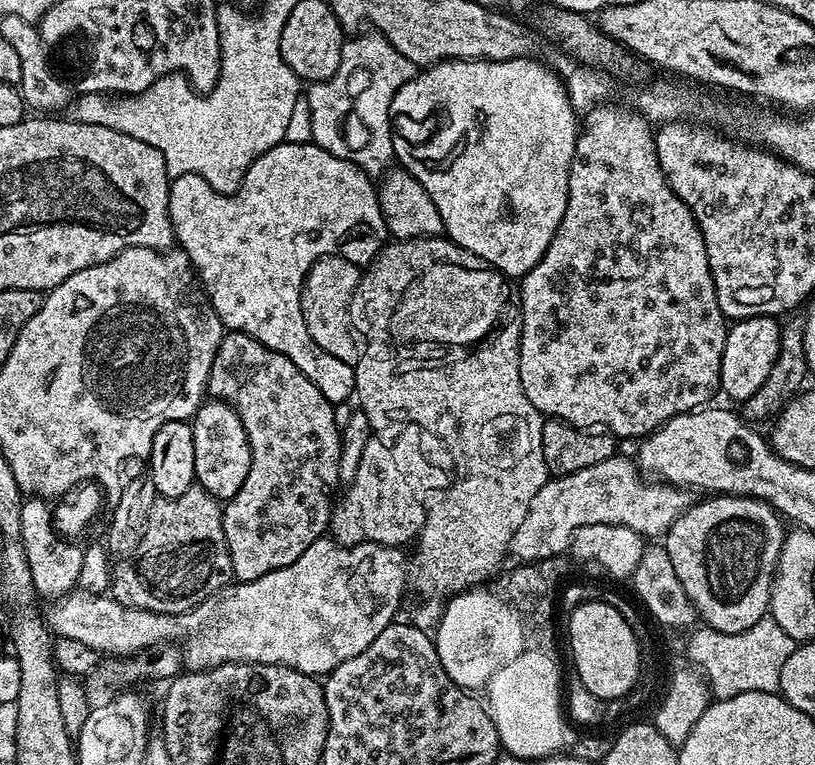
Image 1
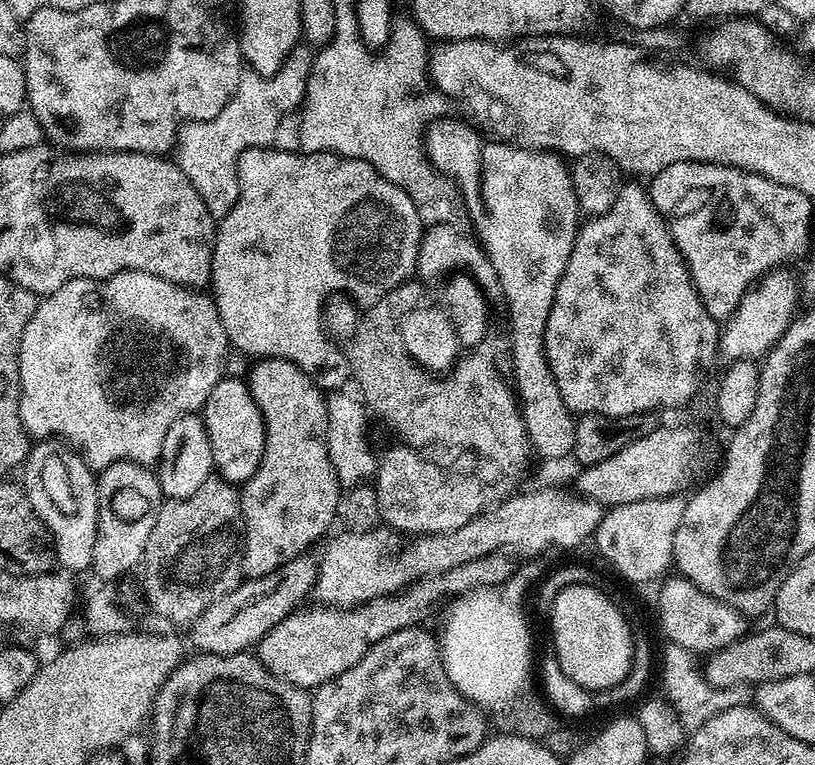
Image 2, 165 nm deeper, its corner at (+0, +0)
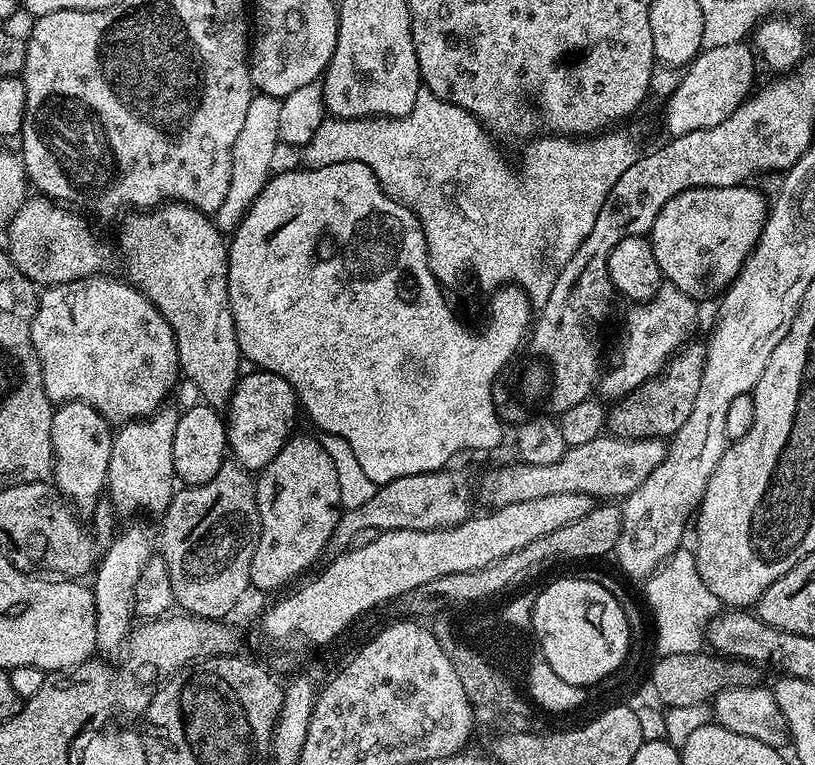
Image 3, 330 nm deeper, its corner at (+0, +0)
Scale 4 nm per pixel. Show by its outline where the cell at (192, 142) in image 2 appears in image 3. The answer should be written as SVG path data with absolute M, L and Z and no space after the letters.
M253 95L250 110L246 110L246 122L242 122L242 134L232 147L232 177L230 190L226 190L226 198L222 206L214 213L216 227L225 234L236 231L248 208L258 198L258 194L268 185L270 179L270 158L274 146L280 142L279 108L281 101L272 96Z

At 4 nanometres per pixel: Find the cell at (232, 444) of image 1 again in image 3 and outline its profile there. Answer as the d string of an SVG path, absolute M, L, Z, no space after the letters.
M252 370L252 373L241 375L232 392L232 399L226 409L226 427L228 430L228 452L231 459L249 472L259 473L282 450L288 441L290 429L288 423L298 416L296 392L282 378L273 372Z

